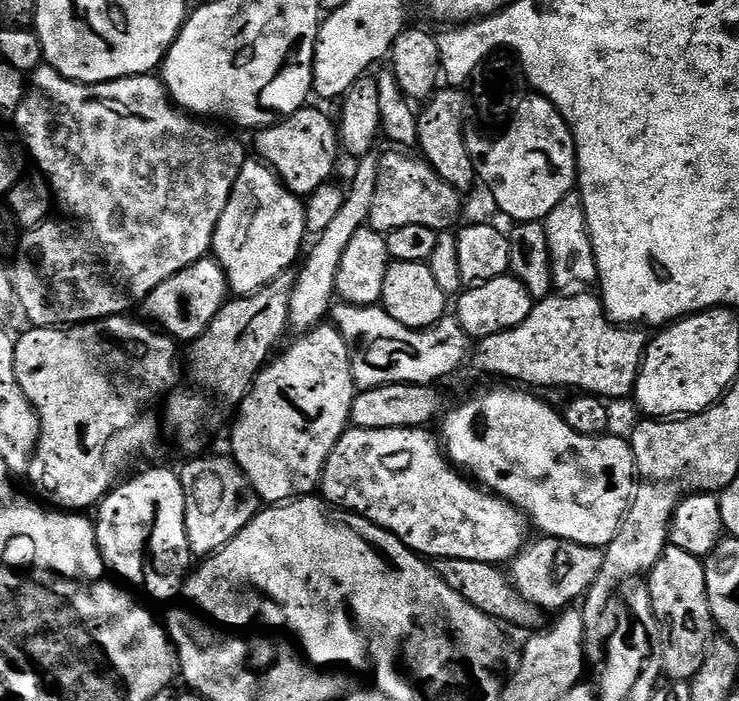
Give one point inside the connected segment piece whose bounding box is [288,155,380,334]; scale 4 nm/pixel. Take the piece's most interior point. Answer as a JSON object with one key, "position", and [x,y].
{"position":[313,293]}

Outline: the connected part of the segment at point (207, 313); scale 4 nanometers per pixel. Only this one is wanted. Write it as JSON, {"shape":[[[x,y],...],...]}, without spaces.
{"shape":[[[205,258],[158,285],[142,301],[142,308],[149,316],[147,319],[163,329],[167,335],[180,342],[191,342],[204,333],[210,322],[214,322],[218,310],[226,303],[229,296],[228,279],[220,269],[220,264],[215,258]]]}

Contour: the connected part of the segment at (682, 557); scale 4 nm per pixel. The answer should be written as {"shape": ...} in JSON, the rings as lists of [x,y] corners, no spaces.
{"shape":[[[669,543],[662,558],[646,576],[650,602],[654,606],[654,618],[660,627],[664,672],[672,682],[691,682],[694,674],[702,670],[702,658],[706,658],[706,646],[714,635],[714,621],[706,594],[706,570],[704,561],[686,550]]]}

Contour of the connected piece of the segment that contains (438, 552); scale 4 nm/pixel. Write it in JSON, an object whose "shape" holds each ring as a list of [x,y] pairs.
{"shape":[[[349,427],[341,434],[320,475],[319,491],[323,499],[374,522],[397,536],[411,552],[425,558],[470,558],[497,566],[515,560],[530,540],[528,515],[509,500],[469,479],[448,459],[441,441],[437,437],[435,440],[428,431],[427,427],[380,430]]]}

